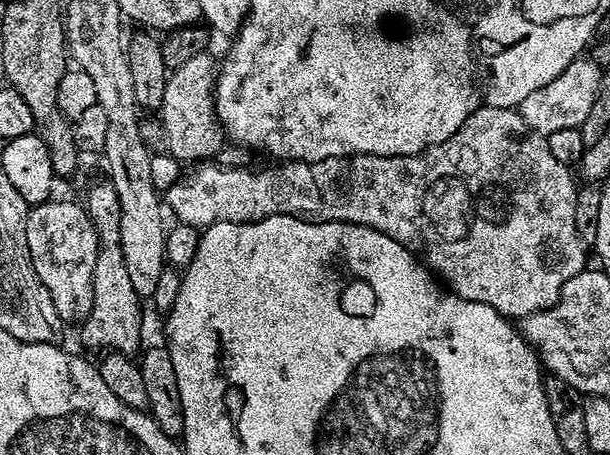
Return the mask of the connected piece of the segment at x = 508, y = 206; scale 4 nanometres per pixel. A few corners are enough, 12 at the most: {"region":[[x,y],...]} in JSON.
{"region":[[509,107],[421,155],[192,166],[200,229],[393,237],[522,321],[585,269],[577,179]]}

